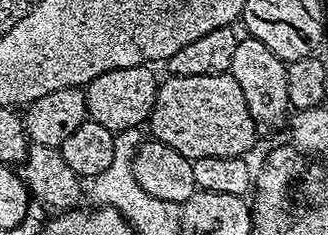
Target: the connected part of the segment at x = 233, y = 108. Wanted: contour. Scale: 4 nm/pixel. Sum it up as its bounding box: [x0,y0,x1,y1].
[150,73,258,157]

